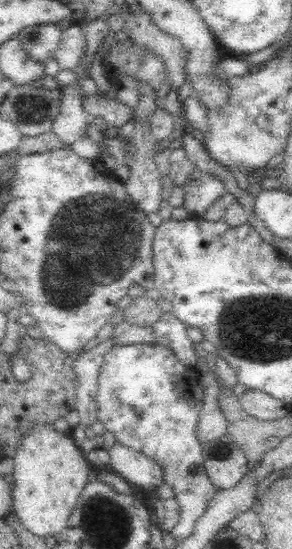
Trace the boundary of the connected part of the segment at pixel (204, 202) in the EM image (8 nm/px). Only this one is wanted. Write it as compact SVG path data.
M197 168L182 187L185 191L185 210L199 216L204 216L209 206L226 193L224 182L218 176Z

